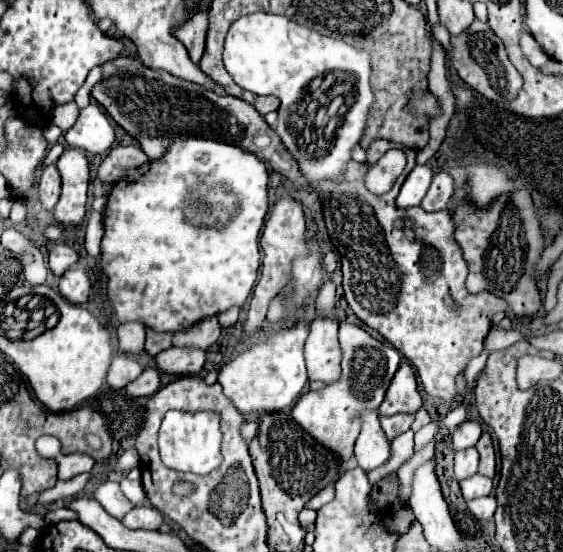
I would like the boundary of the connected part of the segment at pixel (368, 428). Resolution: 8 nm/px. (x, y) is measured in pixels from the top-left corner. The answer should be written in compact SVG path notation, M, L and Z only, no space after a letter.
M376 410L360 412L360 422L362 430L354 446L354 458L364 472L370 472L388 460L390 444L380 428L380 416Z

